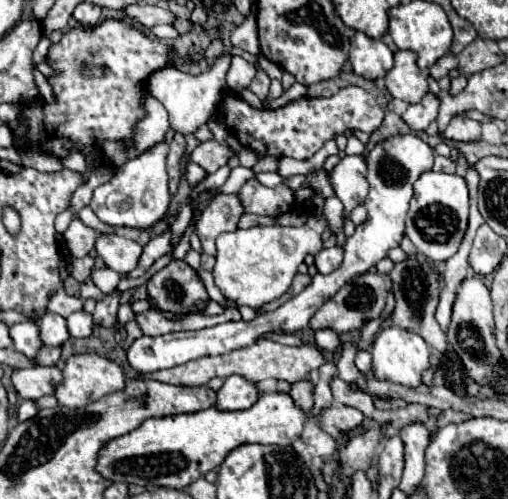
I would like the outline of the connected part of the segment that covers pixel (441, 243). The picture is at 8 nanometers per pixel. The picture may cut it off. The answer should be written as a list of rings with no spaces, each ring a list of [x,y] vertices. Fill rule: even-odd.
[[[427,171],[415,183],[415,195],[411,199],[411,209],[407,215],[405,235],[413,241],[421,255],[441,263],[453,257],[461,245],[461,239],[467,231],[469,219],[469,191],[465,177],[457,173],[437,173]]]

